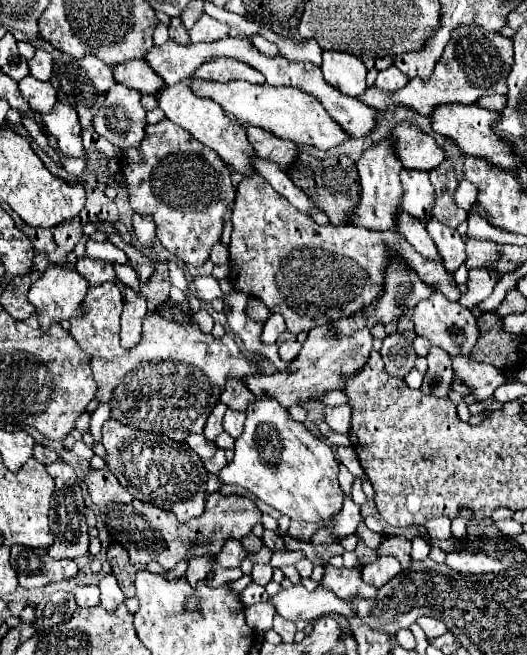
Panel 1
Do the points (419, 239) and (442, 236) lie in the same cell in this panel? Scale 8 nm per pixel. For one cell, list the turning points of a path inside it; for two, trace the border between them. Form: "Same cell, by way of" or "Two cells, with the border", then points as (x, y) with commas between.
Two cells, with the border (425, 223), (426, 229), (429, 231), (429, 236), (431, 236), (433, 242), (438, 246), (439, 254), (442, 256), (442, 261)

